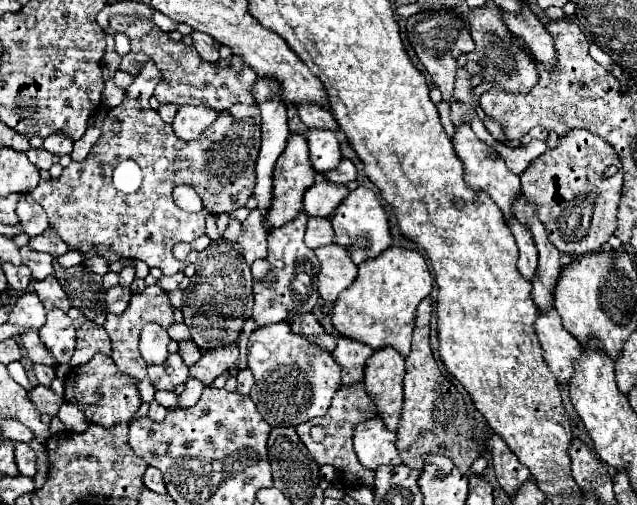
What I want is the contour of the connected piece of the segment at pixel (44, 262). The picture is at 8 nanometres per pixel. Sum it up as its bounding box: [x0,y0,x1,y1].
[21,246,55,280]

